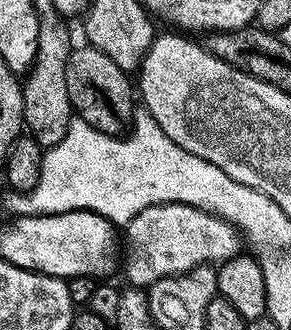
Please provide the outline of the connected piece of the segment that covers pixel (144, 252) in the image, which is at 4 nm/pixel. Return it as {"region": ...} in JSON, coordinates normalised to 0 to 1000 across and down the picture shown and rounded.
{"region":[[[643,618],[509,624],[509,636],[481,636],[481,648],[467,648],[467,661],[454,661],[443,679],[430,682],[426,824],[433,812],[436,842],[460,858],[450,864],[512,867],[540,861],[550,848],[608,842],[660,821],[663,812],[735,806],[753,794],[790,788],[801,776],[821,773],[818,727],[825,730],[825,715],[804,682],[756,664],[753,655],[732,655],[725,642],[704,642]]]}

